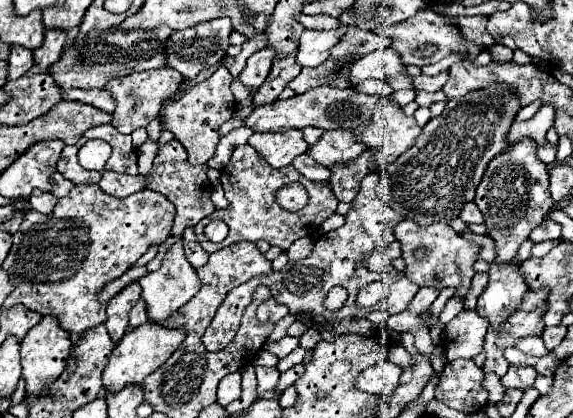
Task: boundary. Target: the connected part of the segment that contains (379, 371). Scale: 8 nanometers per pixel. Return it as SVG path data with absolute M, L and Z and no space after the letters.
M390 361L382 363L382 365L374 365L370 369L364 369L354 385L358 391L366 391L366 393L374 393L374 395L382 395L382 397L390 397L394 393L394 389L398 387L398 377L400 377L402 369Z

